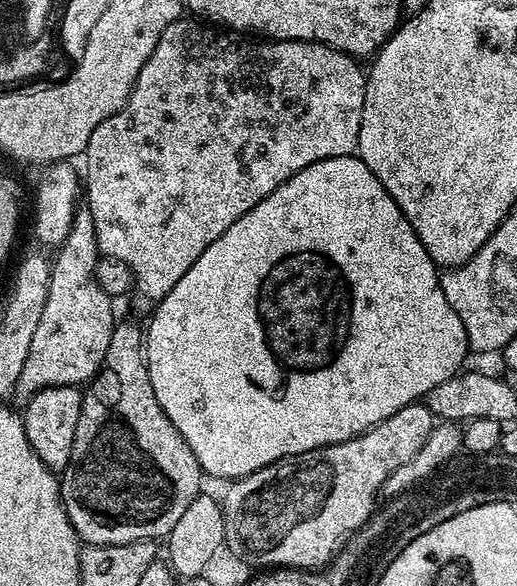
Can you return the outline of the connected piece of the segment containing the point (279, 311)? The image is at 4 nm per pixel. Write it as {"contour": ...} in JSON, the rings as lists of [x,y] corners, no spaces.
{"contour":[[[357,155],[333,157],[312,163],[308,167],[304,167],[304,171],[292,175],[292,179],[288,179],[283,185],[276,187],[276,191],[272,191],[272,195],[260,199],[260,203],[256,203],[256,207],[252,207],[252,211],[240,215],[240,219],[236,219],[236,223],[232,223],[232,227],[228,227],[228,231],[224,231],[224,235],[220,235],[220,239],[216,239],[216,243],[212,243],[212,247],[204,247],[204,255],[200,255],[200,259],[196,259],[196,263],[192,263],[192,267],[188,267],[188,271],[184,271],[180,283],[176,283],[176,287],[172,287],[172,291],[168,291],[168,295],[164,295],[164,299],[157,302],[153,309],[154,314],[150,317],[150,326],[147,324],[144,329],[144,352],[148,375],[152,379],[152,391],[156,391],[156,403],[160,403],[160,407],[164,407],[164,415],[168,415],[168,419],[172,419],[172,427],[176,427],[176,431],[180,431],[184,443],[188,443],[188,447],[192,447],[192,455],[196,455],[202,472],[207,478],[237,479],[247,477],[252,475],[252,471],[260,471],[260,467],[268,467],[285,457],[300,455],[325,445],[335,445],[341,441],[359,437],[360,434],[370,430],[373,425],[378,425],[384,419],[388,419],[388,415],[396,415],[396,411],[421,402],[426,393],[432,391],[432,387],[440,387],[440,383],[444,383],[444,379],[452,379],[456,374],[463,372],[465,365],[462,364],[466,361],[466,355],[468,356],[471,352],[464,324],[461,323],[459,316],[456,315],[451,304],[444,297],[444,291],[441,290],[439,266],[435,265],[434,260],[428,255],[424,243],[420,243],[412,223],[408,223],[404,211],[400,211],[396,199],[392,199],[392,195],[388,195],[388,191],[380,183],[380,179],[376,179],[376,175],[372,175],[372,171],[368,171],[366,164]]]}

